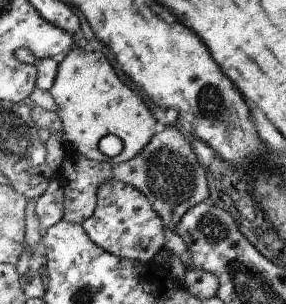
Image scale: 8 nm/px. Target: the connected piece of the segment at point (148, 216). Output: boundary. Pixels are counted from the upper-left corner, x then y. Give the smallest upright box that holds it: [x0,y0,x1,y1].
[81,181,165,263]

